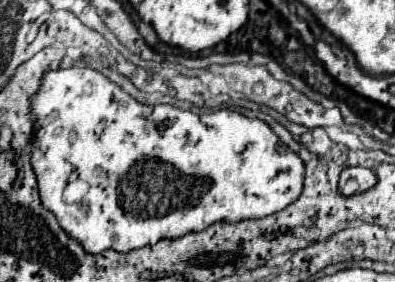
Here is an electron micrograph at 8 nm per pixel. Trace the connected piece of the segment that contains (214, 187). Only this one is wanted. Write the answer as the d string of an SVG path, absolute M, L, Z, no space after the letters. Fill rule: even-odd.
M70 67L70 69L58 69L58 71L50 71L46 73L46 77L42 79L42 85L38 89L38 93L32 97L32 113L36 117L36 131L33 134L32 149L32 167L40 185L40 199L42 205L46 209L50 209L56 217L60 227L76 241L82 243L82 247L96 255L102 253L106 249L114 249L114 251L132 251L132 249L140 249L144 245L154 245L160 239L178 239L186 233L192 231L204 231L206 227L210 227L216 221L228 221L228 223L238 223L244 219L260 219L260 217L268 217L272 213L282 211L284 207L288 207L290 203L294 203L300 193L302 193L302 179L304 179L304 163L302 159L294 153L288 151L288 147L278 139L278 135L260 119L250 119L244 117L236 111L230 109L220 109L214 113L202 113L196 115L192 111L184 111L184 109L176 109L172 105L140 105L136 99L132 99L128 93L124 93L118 85L114 85L112 81L108 81L100 71L88 69L88 67ZM76 179L84 179L90 183L88 193L82 197L80 203L68 205L62 199L62 193L66 189L66 185L70 181Z

